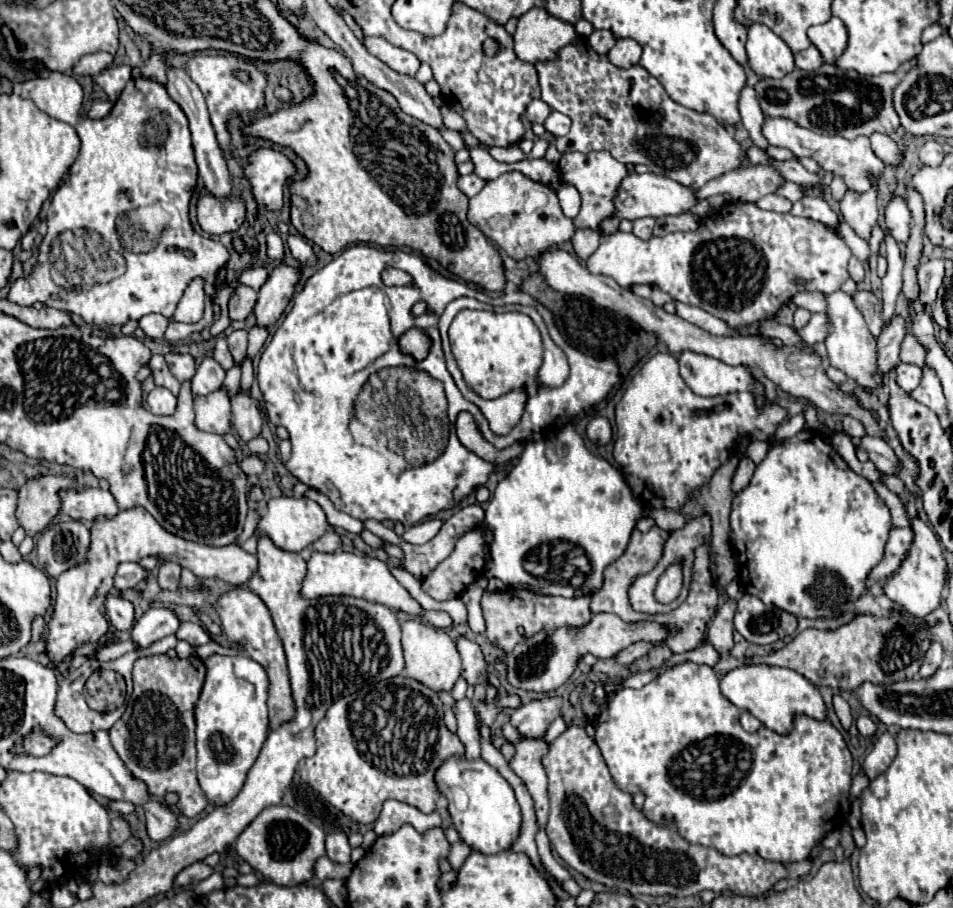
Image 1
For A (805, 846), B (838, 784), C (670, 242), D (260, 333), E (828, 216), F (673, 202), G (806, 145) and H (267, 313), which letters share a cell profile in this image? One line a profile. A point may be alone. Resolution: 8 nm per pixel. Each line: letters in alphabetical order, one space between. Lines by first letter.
A B
C
D
E
F
G
H

